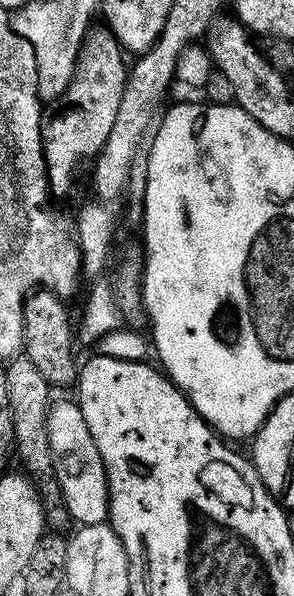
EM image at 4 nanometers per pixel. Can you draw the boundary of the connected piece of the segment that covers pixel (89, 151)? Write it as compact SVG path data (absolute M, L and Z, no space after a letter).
M94 26L85 36L81 44L81 52L77 54L77 68L73 70L73 80L65 92L52 104L53 107L44 112L41 120L41 144L45 147L45 168L49 173L49 185L54 196L60 197L64 191L73 187L77 179L77 170L94 157L100 156L105 147L107 137L111 137L111 129L115 125L115 117L119 114L119 104L123 101L123 89L127 85L129 67L126 52L121 42L113 36L108 26Z

